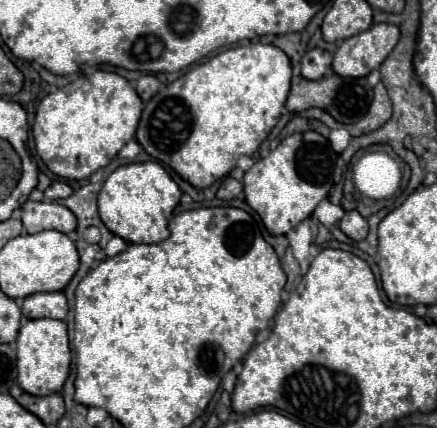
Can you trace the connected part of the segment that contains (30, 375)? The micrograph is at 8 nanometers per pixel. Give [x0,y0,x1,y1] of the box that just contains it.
[17,318,71,396]

